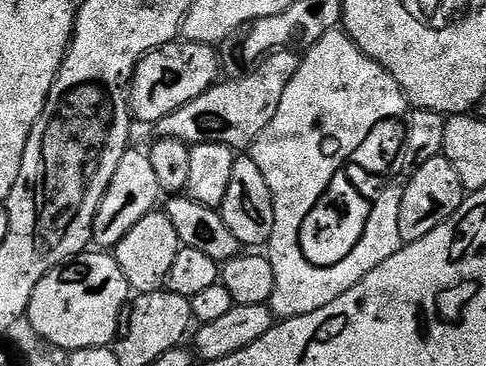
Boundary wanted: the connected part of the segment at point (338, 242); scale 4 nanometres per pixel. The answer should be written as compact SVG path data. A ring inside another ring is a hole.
M338 28L327 32L327 36L323 36L323 40L319 40L311 49L304 51L303 57L300 59L295 76L291 80L291 84L287 84L287 92L283 92L283 100L279 100L279 112L275 112L275 120L271 120L271 124L267 124L267 128L257 138L251 147L251 157L255 160L255 164L259 164L259 172L263 172L263 180L267 180L267 188L271 188L271 200L275 204L275 228L271 232L267 243L267 256L271 260L271 268L275 268L275 292L271 296L268 305L271 307L274 315L278 319L284 320L294 318L295 316L303 316L315 312L319 308L327 308L327 304L331 304L331 300L339 300L339 296L343 296L343 292L347 292L351 288L355 288L355 284L359 284L359 280L363 280L363 276L367 276L367 272L371 272L375 268L379 268L379 264L383 264L383 260L391 260L391 256L395 256L395 252L399 252L402 248L402 240L399 236L399 204L401 198L395 196L394 193L388 194L380 200L379 208L383 212L383 228L369 224L367 234L361 238L361 242L353 242L349 246L347 238L349 234L345 234L345 221L347 218L331 218L327 208L331 204L324 196L330 193L329 180L333 176L333 171L340 166L341 159L345 158L362 135L366 134L369 126L373 126L378 118L384 118L385 115L396 114L397 111L410 109L411 103L405 97L405 93L401 90L400 84L396 82L391 75L386 72L375 60L371 60L361 51L356 44L349 39L344 29Z

